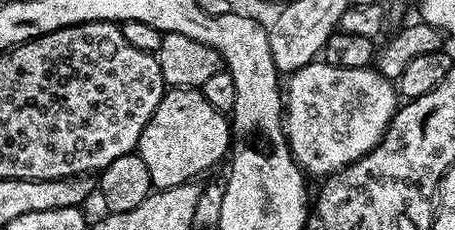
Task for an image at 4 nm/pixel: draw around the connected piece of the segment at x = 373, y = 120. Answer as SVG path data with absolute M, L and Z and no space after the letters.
M323 62L302 66L286 80L286 135L292 157L305 173L327 178L378 146L397 107L397 85L375 67L342 70Z

